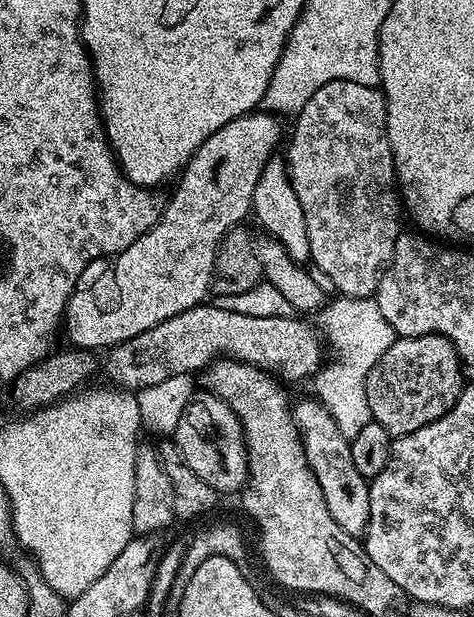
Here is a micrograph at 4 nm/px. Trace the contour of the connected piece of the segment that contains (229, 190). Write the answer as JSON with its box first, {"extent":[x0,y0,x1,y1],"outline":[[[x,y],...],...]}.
{"extent":[61,112,285,352],"outline":[[[252,112],[243,114],[237,120],[229,120],[229,124],[225,124],[221,128],[217,128],[217,132],[213,132],[213,136],[209,136],[203,143],[195,149],[193,156],[183,167],[178,175],[177,181],[174,183],[175,191],[171,194],[171,199],[166,199],[165,205],[162,207],[157,224],[153,224],[153,228],[149,228],[149,232],[145,232],[145,236],[141,236],[137,240],[133,240],[133,244],[129,244],[129,248],[125,248],[120,254],[114,255],[111,271],[103,274],[96,280],[92,286],[84,285],[82,288],[76,288],[71,294],[70,300],[67,302],[67,311],[63,314],[61,323],[62,329],[67,329],[67,338],[72,347],[80,350],[89,350],[92,352],[102,351],[104,348],[112,346],[120,346],[125,340],[129,340],[133,336],[137,336],[141,332],[149,332],[149,328],[153,328],[153,324],[161,324],[161,320],[169,320],[169,316],[177,316],[177,312],[185,312],[189,308],[200,305],[204,301],[203,298],[209,294],[211,290],[211,280],[215,276],[215,257],[219,251],[221,240],[226,234],[232,230],[234,226],[240,225],[244,220],[243,217],[252,213],[251,201],[253,200],[253,188],[257,188],[257,180],[261,180],[261,172],[265,168],[265,164],[271,158],[276,157],[275,150],[285,138],[285,130],[283,134],[283,126],[278,117],[266,112]]]}

